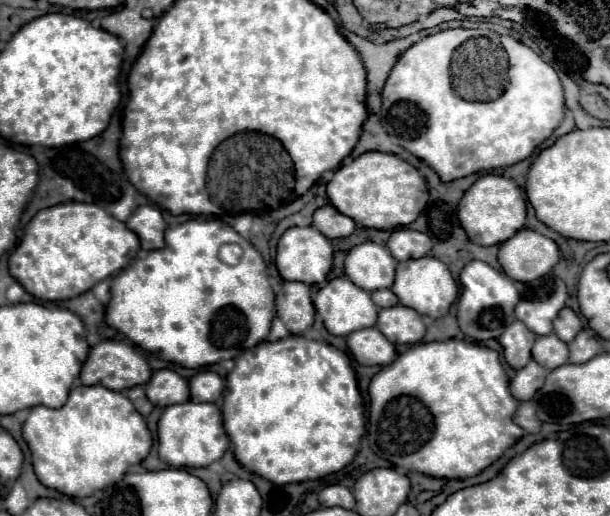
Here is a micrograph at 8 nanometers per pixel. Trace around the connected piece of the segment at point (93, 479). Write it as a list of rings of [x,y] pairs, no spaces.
[[[81,385],[71,389],[67,403],[59,409],[43,405],[33,407],[23,425],[23,439],[31,449],[31,461],[39,481],[51,489],[57,489],[63,495],[79,499],[89,497],[99,489],[115,485],[119,479],[123,479],[123,475],[131,465],[141,463],[149,455],[153,445],[147,423],[143,415],[135,411],[133,403],[123,393],[111,391],[103,385],[93,385],[93,387]]]

